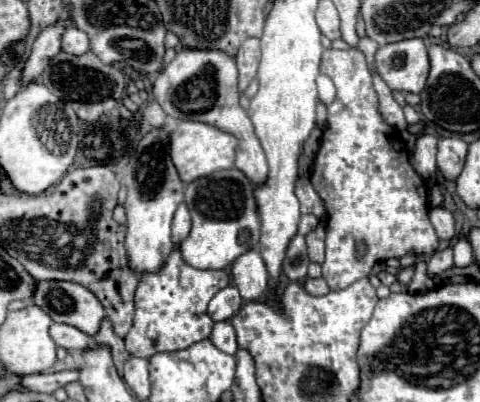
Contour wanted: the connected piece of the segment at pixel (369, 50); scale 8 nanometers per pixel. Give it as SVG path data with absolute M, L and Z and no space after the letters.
M361 38L357 48L359 48L359 50L365 54L365 58L367 58L367 62L369 62L369 68L373 68L373 70L375 70L373 56L375 56L375 52L377 52L377 44L375 44L371 38Z

